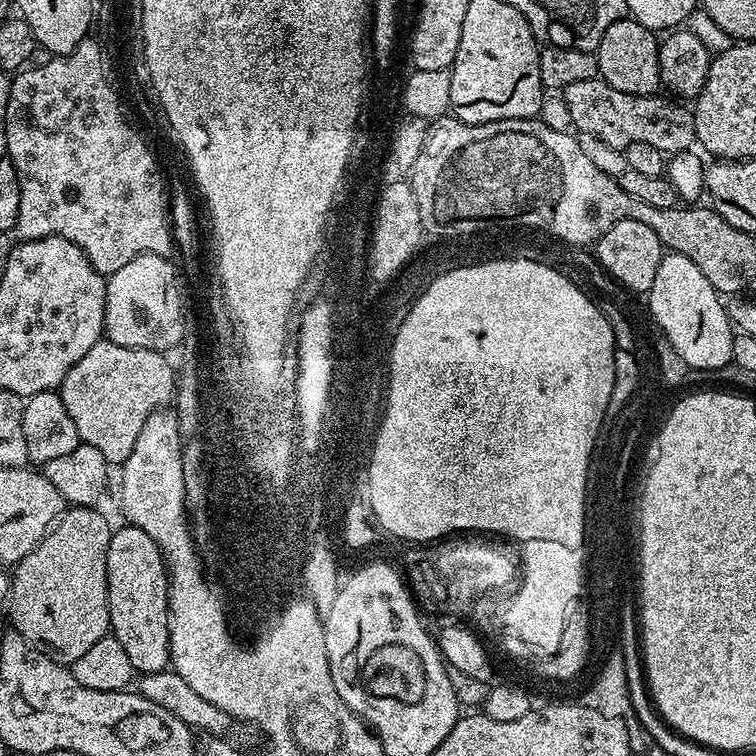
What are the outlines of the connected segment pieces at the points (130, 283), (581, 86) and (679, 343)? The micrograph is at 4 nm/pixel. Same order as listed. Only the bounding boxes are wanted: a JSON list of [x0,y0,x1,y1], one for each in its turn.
[[104,254,186,353],[562,78,696,154],[649,252,734,368]]

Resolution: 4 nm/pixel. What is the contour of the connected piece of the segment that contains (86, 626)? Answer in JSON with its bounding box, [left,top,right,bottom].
[6,507,114,666]

